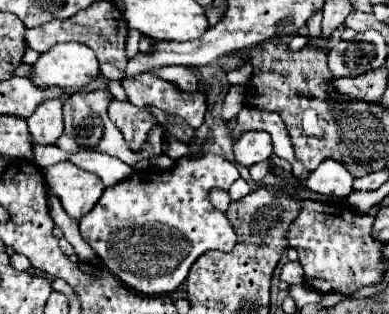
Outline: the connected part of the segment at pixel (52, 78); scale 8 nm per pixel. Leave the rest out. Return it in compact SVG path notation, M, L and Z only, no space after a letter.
M57 43L33 65L31 81L39 87L81 89L99 79L99 61L87 45Z

